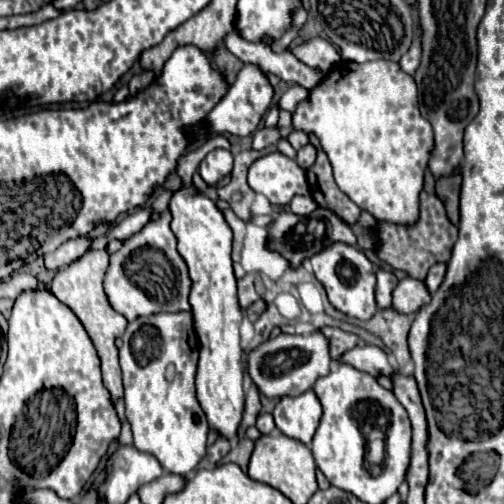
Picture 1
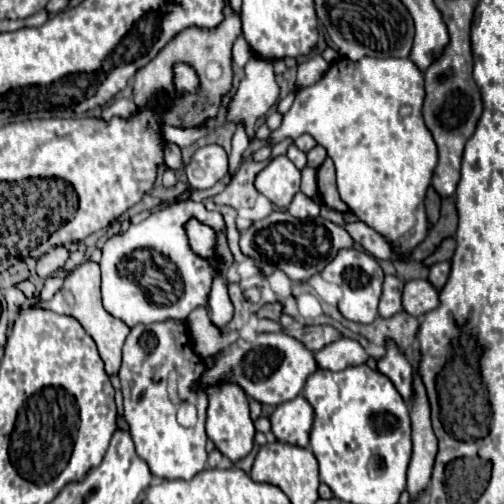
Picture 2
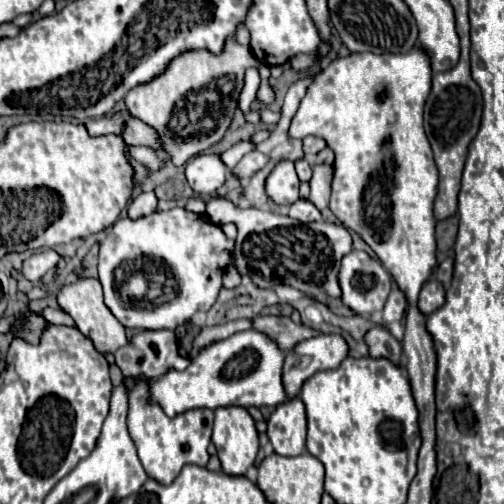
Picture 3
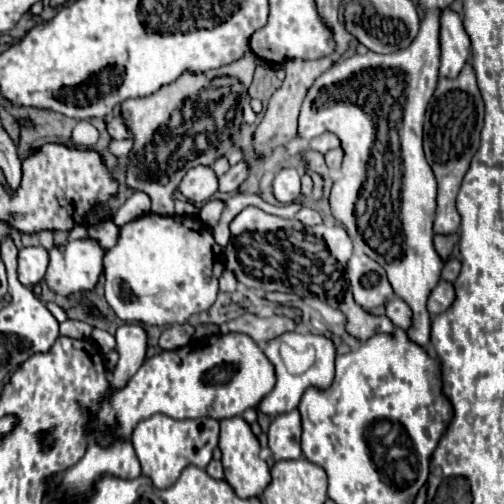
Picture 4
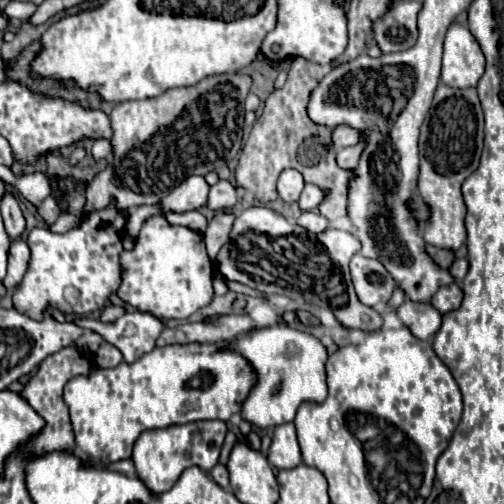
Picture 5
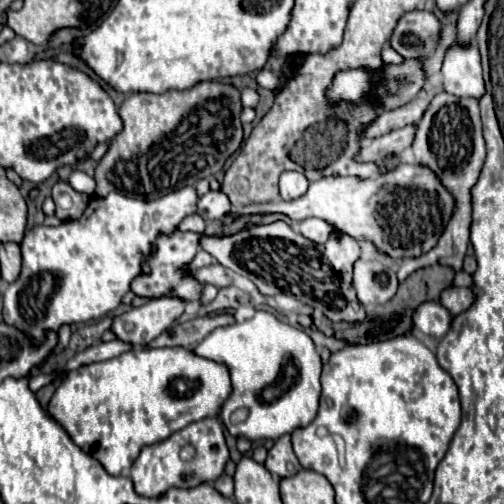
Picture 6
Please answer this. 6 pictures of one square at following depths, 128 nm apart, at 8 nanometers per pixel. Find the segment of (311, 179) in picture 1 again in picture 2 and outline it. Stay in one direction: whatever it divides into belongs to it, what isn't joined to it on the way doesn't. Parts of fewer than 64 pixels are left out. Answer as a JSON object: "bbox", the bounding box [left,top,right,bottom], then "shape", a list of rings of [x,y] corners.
{"bbox":[318,158,348,212],"shape":[[[326,158],[322,162],[322,166],[318,168],[318,194],[324,202],[324,206],[338,210],[338,212],[348,212],[348,204],[342,202],[338,190],[336,190],[336,174],[334,174],[334,164],[330,158]]]}

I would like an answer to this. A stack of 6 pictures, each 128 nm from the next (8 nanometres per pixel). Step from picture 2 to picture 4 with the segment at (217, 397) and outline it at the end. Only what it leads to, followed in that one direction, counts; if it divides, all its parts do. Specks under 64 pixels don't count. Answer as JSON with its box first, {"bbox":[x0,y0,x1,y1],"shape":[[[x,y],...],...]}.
{"bbox":[218,416,270,498],"shape":[[[232,416],[232,418],[220,420],[220,442],[218,442],[218,446],[222,450],[224,480],[234,488],[234,492],[240,498],[250,498],[250,496],[260,498],[262,490],[270,482],[270,470],[268,470],[268,464],[264,460],[260,460],[260,456],[258,456],[260,444],[258,444],[258,438],[254,436],[254,432],[250,430],[250,424],[242,416]]]}

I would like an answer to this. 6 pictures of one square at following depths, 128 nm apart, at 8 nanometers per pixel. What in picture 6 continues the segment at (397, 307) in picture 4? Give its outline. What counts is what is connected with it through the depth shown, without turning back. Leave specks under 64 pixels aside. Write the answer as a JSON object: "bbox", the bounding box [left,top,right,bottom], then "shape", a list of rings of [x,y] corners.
{"bbox":[412,300,452,338],"shape":[[[436,300],[424,302],[412,312],[414,330],[422,334],[430,334],[434,338],[442,338],[448,332],[450,322],[452,322],[450,312]]]}

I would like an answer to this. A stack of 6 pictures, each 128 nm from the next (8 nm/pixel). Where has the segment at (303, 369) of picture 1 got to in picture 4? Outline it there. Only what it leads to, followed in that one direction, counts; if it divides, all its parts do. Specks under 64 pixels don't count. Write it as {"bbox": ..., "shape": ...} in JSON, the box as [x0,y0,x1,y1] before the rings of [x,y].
{"bbox":[98,332,274,438],"shape":[[[240,332],[218,334],[192,340],[178,350],[168,350],[146,360],[124,390],[112,392],[112,388],[108,388],[98,420],[100,428],[116,424],[118,436],[130,438],[134,426],[156,412],[176,420],[200,416],[222,420],[240,416],[246,408],[256,408],[274,386],[274,364],[250,336]]]}

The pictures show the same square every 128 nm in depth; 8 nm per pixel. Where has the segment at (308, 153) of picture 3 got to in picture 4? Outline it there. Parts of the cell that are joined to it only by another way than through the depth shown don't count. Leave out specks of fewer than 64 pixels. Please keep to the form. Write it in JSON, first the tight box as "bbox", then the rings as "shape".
{"bbox":[308,134,340,154],"shape":[[[320,134],[320,136],[316,136],[316,138],[312,138],[310,142],[308,142],[308,146],[312,148],[312,150],[316,150],[316,152],[322,152],[322,154],[326,154],[328,150],[332,150],[332,148],[338,148],[340,146],[340,142],[336,140],[336,136],[332,136],[332,134]]]}

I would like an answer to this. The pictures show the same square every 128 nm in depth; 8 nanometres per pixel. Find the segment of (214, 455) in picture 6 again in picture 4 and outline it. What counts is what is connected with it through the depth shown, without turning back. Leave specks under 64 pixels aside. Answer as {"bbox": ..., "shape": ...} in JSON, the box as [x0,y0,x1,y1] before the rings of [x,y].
{"bbox":[132,414,218,488],"shape":[[[154,414],[136,424],[132,432],[132,444],[142,464],[142,474],[148,476],[156,488],[172,486],[186,466],[206,468],[212,450],[218,446],[218,422],[214,418],[172,420],[164,414]]]}

